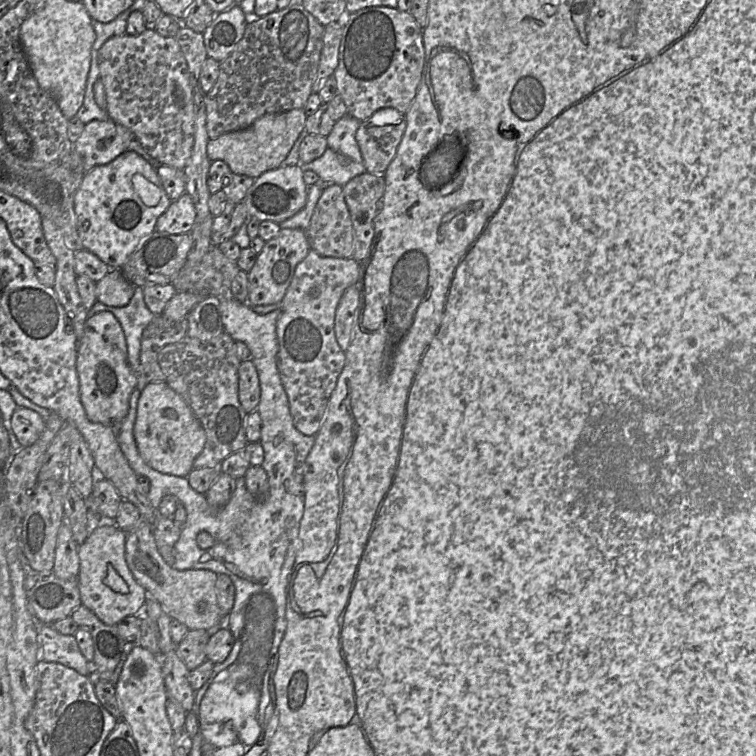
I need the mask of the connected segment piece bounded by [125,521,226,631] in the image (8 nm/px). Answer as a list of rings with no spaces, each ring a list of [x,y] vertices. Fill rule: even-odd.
[[[140,521],[127,533],[125,559],[135,580],[146,590],[147,597],[155,599],[172,619],[176,619],[189,630],[213,631],[225,625],[225,616],[218,606],[215,572],[206,569],[177,570],[161,557],[156,545],[153,526]]]

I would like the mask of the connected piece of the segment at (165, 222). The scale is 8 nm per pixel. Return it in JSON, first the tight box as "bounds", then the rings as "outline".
{"bounds":[156,193,196,234],"outline":[[[183,193],[158,217],[156,231],[169,234],[190,233],[196,219],[196,211],[189,194]]]}

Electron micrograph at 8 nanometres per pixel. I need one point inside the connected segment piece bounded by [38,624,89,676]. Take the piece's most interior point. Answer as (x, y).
(53, 647)

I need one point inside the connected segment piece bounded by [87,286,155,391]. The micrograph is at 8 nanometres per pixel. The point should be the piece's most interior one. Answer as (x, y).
(134, 317)

